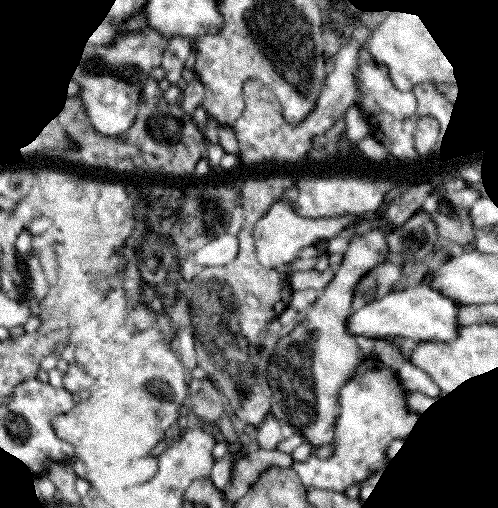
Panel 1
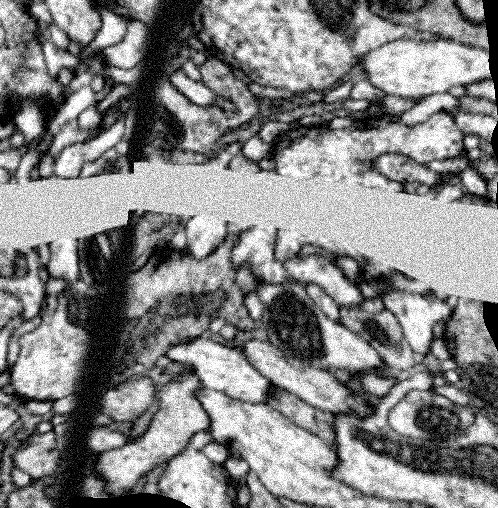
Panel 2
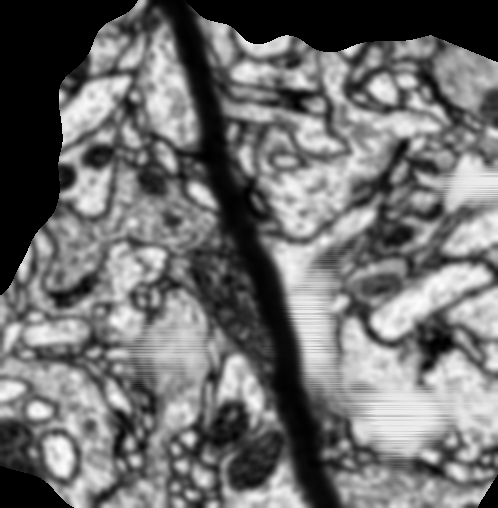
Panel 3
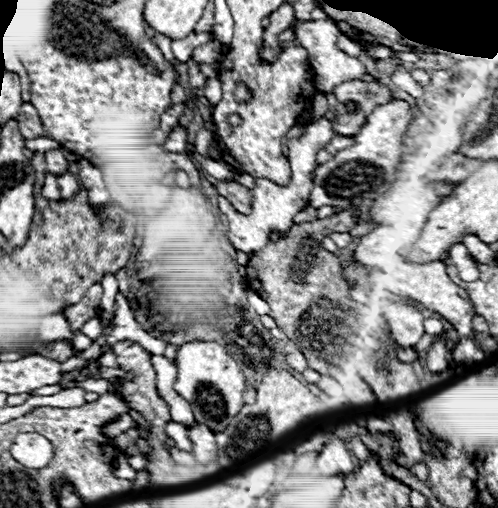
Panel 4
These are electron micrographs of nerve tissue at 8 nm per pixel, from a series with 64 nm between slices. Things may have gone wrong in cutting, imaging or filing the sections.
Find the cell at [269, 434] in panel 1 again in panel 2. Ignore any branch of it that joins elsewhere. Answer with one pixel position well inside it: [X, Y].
[123, 401]

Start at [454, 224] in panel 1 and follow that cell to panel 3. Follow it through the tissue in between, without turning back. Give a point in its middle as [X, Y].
[429, 172]

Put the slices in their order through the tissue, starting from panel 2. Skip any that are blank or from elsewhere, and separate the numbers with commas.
2, 4, 3, 1

